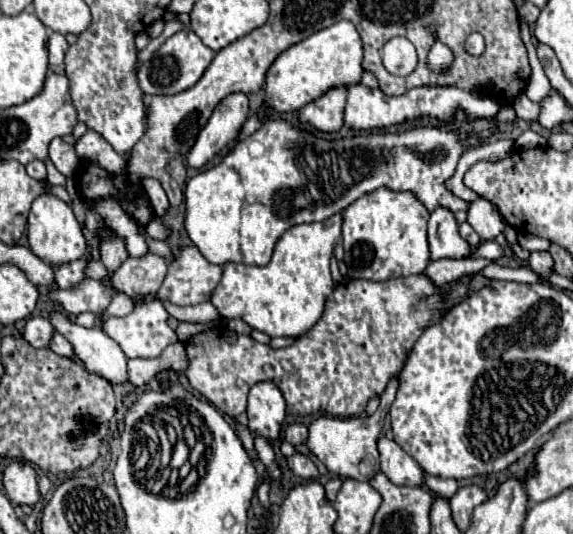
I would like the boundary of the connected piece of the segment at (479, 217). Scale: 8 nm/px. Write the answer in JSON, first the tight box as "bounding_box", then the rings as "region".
{"bounding_box":[467,199,505,241],"region":[[[475,199],[469,203],[467,209],[467,223],[485,239],[491,241],[497,235],[503,233],[505,223],[501,221],[501,213],[497,213],[495,205],[489,205],[489,201]]]}

